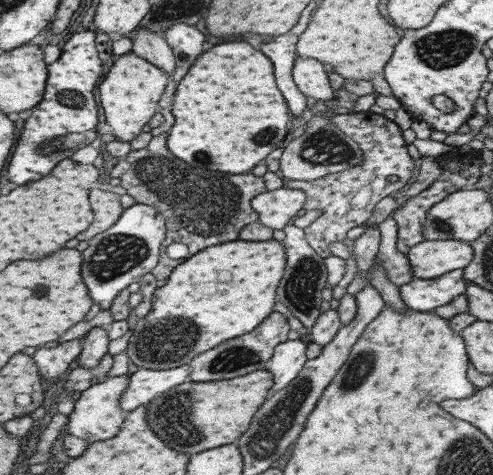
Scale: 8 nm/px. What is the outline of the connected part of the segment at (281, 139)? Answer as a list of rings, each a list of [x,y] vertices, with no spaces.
[[[228,42],[208,50],[178,88],[176,110],[172,110],[178,122],[169,132],[169,147],[196,168],[252,173],[272,152],[285,146],[286,136],[297,125],[278,88],[272,58],[248,42]]]

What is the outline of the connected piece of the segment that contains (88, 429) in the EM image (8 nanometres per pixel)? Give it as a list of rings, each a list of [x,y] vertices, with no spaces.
[[[120,375],[107,378],[84,391],[78,400],[74,414],[70,416],[67,431],[90,442],[108,440],[108,438],[118,436],[123,431],[129,417],[129,412],[123,407],[123,399],[127,390],[131,388],[131,382],[132,379],[128,375]]]

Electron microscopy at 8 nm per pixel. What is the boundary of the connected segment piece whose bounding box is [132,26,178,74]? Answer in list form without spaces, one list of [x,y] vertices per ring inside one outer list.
[[[140,26],[135,30],[132,40],[132,50],[152,61],[152,64],[160,65],[167,73],[174,74],[174,70],[178,68],[176,54],[165,34],[159,35],[150,27]]]

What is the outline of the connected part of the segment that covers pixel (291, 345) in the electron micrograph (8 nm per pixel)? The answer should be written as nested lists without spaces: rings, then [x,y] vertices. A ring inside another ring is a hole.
[[[287,340],[276,347],[275,357],[271,360],[269,369],[275,374],[276,384],[271,391],[274,396],[279,390],[284,390],[303,370],[308,360],[307,344],[304,340]]]

